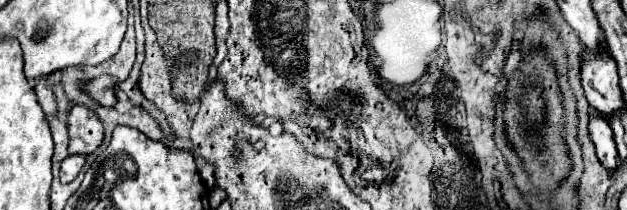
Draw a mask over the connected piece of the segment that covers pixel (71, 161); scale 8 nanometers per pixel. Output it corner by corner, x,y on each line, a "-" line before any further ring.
67,156
61,164
61,184
69,184
77,178
87,156

